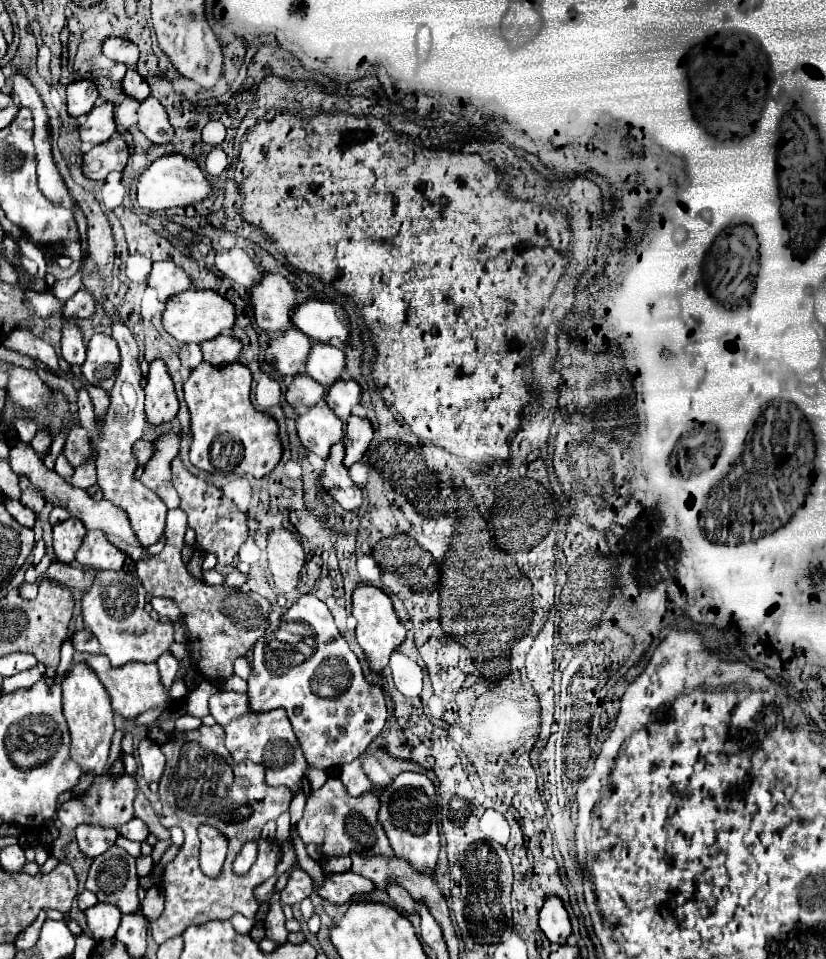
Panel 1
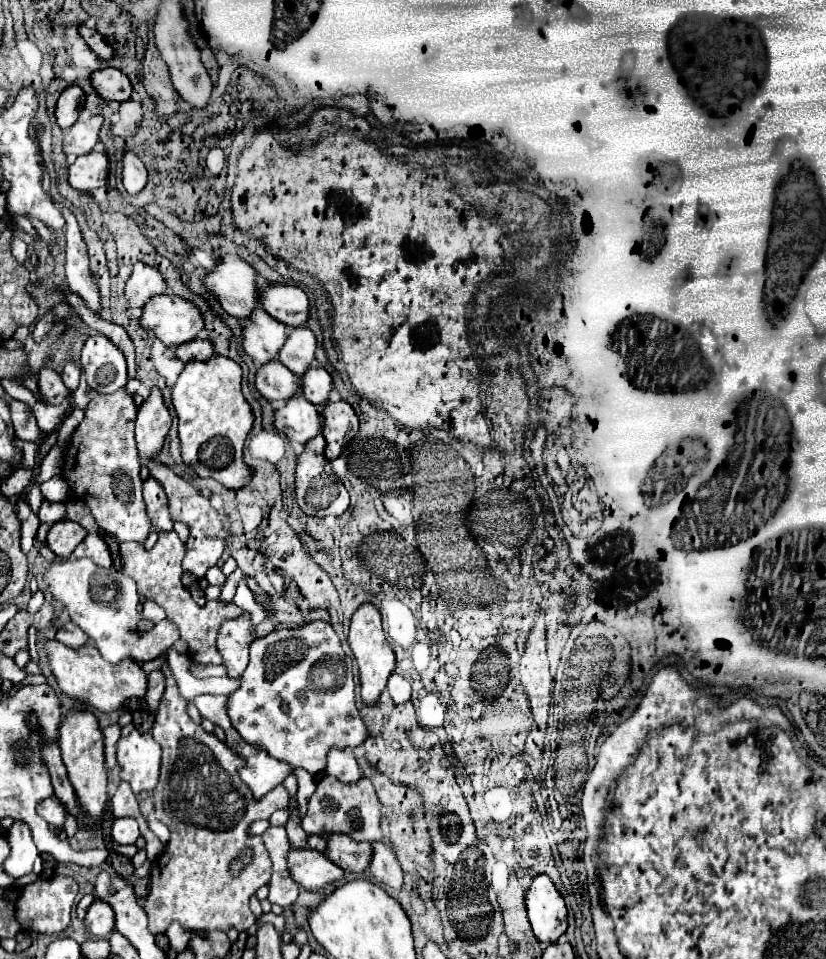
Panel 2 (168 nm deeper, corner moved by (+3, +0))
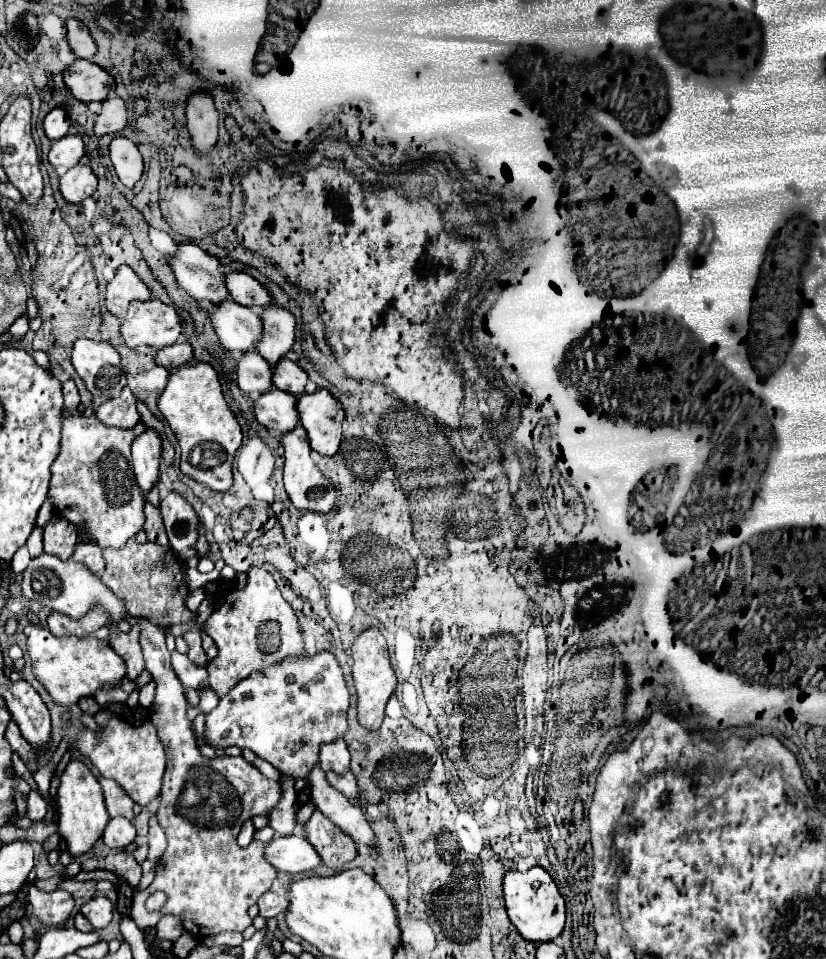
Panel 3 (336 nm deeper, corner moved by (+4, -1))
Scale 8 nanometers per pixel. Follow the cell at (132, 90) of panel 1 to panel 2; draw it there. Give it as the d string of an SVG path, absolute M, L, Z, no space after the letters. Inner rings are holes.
M97 69L89 75L95 93L105 101L127 101L133 93L131 83L119 69Z

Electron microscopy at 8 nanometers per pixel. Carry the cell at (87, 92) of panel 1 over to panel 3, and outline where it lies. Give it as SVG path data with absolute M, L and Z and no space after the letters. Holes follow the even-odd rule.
M56 106L54 110L50 110L50 114L44 118L44 132L50 140L58 140L62 136L68 134L70 128L70 118L64 110L64 106Z

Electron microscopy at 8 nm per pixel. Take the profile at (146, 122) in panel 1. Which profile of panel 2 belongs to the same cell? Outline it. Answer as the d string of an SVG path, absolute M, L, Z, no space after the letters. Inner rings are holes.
M123 101L119 107L119 119L111 125L111 135L129 137L135 135L141 123L141 103Z

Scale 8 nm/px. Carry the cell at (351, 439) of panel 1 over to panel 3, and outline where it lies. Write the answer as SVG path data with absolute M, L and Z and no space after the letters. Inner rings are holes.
M318 390L316 394L298 398L298 412L312 450L324 456L334 456L342 442L342 424L346 420L342 402L330 390Z

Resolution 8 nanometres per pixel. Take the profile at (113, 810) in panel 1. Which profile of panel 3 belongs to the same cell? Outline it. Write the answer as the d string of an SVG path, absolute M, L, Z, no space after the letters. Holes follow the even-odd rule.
M32 790L32 792L28 794L26 804L28 804L26 816L28 816L30 820L38 822L38 820L46 818L46 814L48 814L48 804L46 804L46 800L44 800L44 798L42 798L42 796L40 796L36 790Z

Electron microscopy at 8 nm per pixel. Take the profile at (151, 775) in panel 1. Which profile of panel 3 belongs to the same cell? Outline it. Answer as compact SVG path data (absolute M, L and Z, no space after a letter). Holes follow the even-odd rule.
M110 718L102 728L102 738L96 738L92 730L80 732L76 742L78 752L90 758L104 778L116 780L134 802L146 806L160 794L164 774L164 746L156 736L156 728L150 722L132 726L120 718Z

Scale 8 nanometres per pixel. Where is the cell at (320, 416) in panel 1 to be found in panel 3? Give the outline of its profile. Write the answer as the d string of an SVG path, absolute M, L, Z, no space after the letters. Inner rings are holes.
M268 390L254 402L256 420L268 430L286 434L300 426L300 414L296 410L296 396L282 390Z

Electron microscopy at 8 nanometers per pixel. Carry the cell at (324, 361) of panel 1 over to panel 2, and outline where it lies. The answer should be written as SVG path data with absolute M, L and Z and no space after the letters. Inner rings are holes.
M305 325L289 329L285 345L279 349L277 359L291 373L295 373L299 377L299 373L305 373L305 369L309 365L317 365L317 361L315 361L315 335Z

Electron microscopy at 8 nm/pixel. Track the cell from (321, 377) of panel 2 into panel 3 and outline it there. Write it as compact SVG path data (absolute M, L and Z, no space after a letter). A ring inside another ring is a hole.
M282 358L276 368L274 368L274 386L290 392L294 396L306 394L306 384L308 384L308 374L302 366L294 364L288 358Z

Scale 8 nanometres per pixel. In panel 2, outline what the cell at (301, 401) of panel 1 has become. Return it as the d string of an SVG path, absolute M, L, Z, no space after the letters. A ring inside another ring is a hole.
M269 361L257 369L255 389L269 401L287 401L289 397L293 397L293 393L301 391L299 377L289 373L289 369L285 369L285 365L281 365L279 361Z

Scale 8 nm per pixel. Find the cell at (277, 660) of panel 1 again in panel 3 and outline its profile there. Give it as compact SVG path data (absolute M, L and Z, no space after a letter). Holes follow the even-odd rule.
M318 650L312 656L304 654L302 658L284 658L282 662L264 670L254 670L248 678L220 698L220 704L206 716L206 740L210 746L218 748L248 748L286 776L306 780L312 768L318 766L320 744L334 742L348 732L348 706L350 692L342 676L342 668L330 650Z

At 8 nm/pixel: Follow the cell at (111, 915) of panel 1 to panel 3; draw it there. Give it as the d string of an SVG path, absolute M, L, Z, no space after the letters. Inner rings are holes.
M96 896L90 902L86 902L80 912L90 920L94 930L102 930L112 920L112 902L106 896Z

